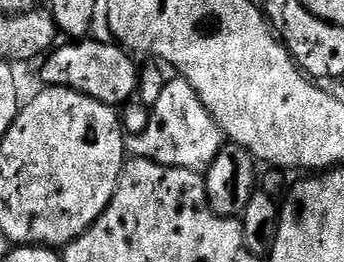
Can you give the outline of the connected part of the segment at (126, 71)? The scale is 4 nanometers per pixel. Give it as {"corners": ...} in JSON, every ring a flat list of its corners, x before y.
{"corners":[[79,38,52,47,42,61,43,69,39,72,40,78,44,80,42,83,52,88,72,88,102,104,126,105,139,90,141,68,135,65,136,57,118,43,102,44,99,40,91,39]]}

